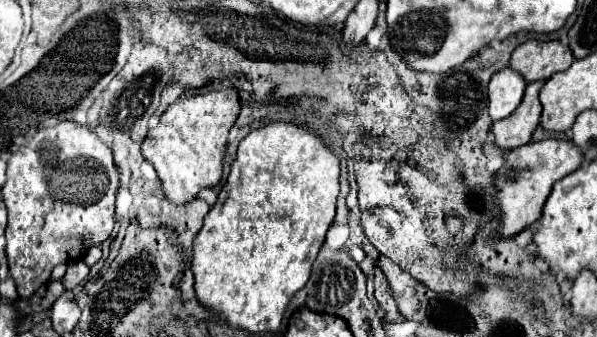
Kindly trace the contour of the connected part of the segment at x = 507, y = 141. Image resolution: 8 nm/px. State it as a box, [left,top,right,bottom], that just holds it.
[489,82,543,150]

